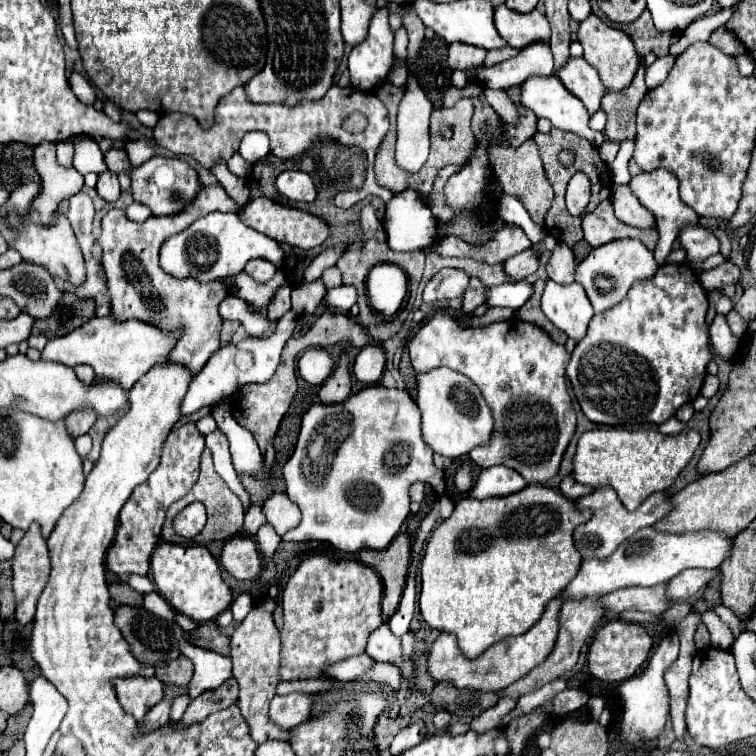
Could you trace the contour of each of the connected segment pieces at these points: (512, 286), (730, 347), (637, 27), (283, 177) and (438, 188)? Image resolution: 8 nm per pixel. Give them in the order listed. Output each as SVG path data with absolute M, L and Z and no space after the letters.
M528 281L490 285L490 287L486 287L484 305L488 309L494 309L494 307L518 309L526 303L526 299L530 299L532 293L534 293L534 283L528 283Z
M724 315L714 317L714 321L710 325L710 341L712 341L714 351L718 355L722 355L722 359L730 359L732 353L738 349L738 343L740 343L740 339L730 333Z
M648 9L634 23L624 25L622 31L628 33L634 39L634 43L638 47L638 53L642 57L646 53L656 53L658 57L662 57L662 55L666 55L670 51L670 45L678 41L678 35L674 31L658 31L654 27Z
M282 171L276 177L276 189L282 197L290 199L290 201L314 201L316 199L316 187L314 181L310 179L310 175L306 175L304 171Z
M446 165L446 167L438 173L438 179L436 179L436 183L434 183L434 191L432 191L432 195L430 195L428 205L430 205L432 213L434 213L434 217L438 217L440 221L452 219L452 213L454 213L454 211L452 211L452 207L446 203L444 185L446 185L448 177L452 177L454 173L458 173L460 169L462 169L462 165Z

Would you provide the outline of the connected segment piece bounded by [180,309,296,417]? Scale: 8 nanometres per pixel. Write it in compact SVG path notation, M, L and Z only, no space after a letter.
M288 311L280 321L276 331L270 337L248 337L240 343L228 343L226 347L218 349L206 363L206 367L192 379L182 405L180 405L180 417L192 415L202 407L210 407L222 397L242 389L246 383L264 383L270 379L278 367L280 351L286 345L286 341L292 337L292 331L296 327L296 311Z

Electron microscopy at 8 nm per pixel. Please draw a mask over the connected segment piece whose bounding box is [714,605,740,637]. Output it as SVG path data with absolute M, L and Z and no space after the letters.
M717 605L714 609L716 615L724 621L724 623L728 623L730 627L732 627L732 631L734 631L734 635L738 637L740 635L740 625L738 625L738 619L732 615L732 611L728 609L728 607L724 607L724 605Z

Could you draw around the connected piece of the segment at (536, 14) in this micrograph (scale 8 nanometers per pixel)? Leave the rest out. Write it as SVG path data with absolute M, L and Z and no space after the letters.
M504 5L494 11L494 23L500 37L516 49L524 49L532 43L550 43L550 25L544 13L538 9L530 13L516 13Z

